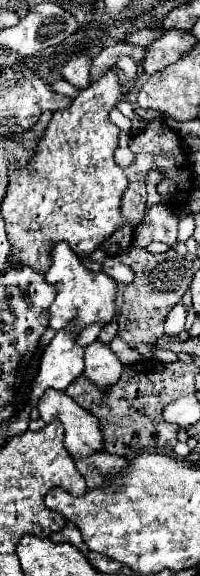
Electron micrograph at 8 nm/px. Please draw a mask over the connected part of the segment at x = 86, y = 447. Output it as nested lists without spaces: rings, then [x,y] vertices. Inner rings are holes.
[[[49,389],[39,399],[37,409],[45,423],[61,419],[65,427],[65,449],[73,459],[81,459],[103,449],[99,419],[79,407],[73,399],[69,399],[69,395]]]

